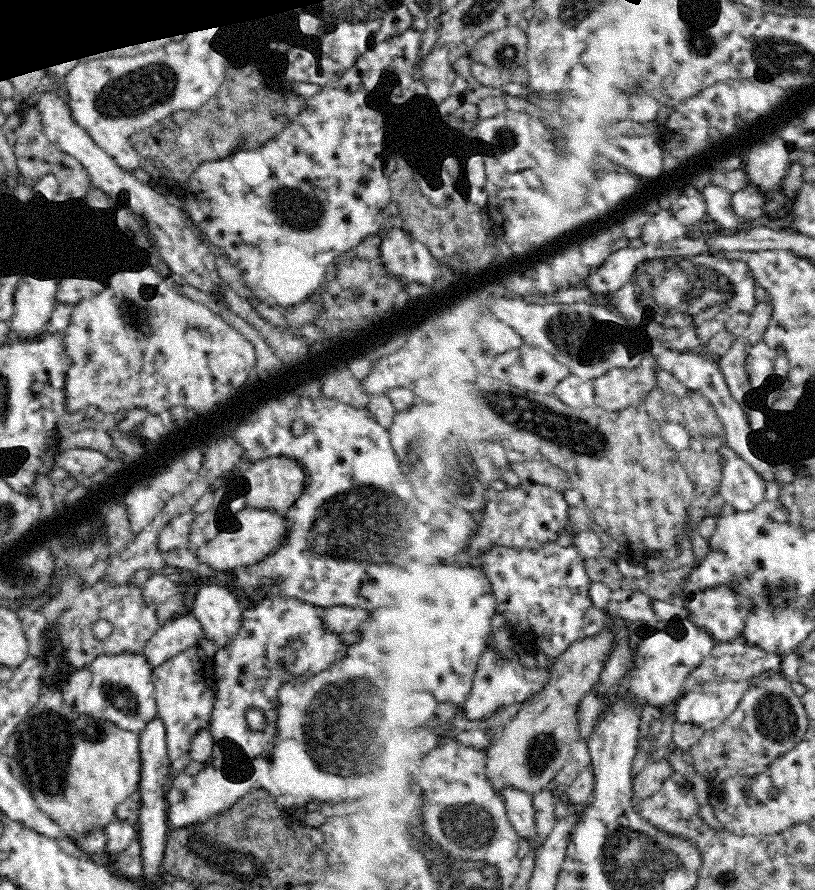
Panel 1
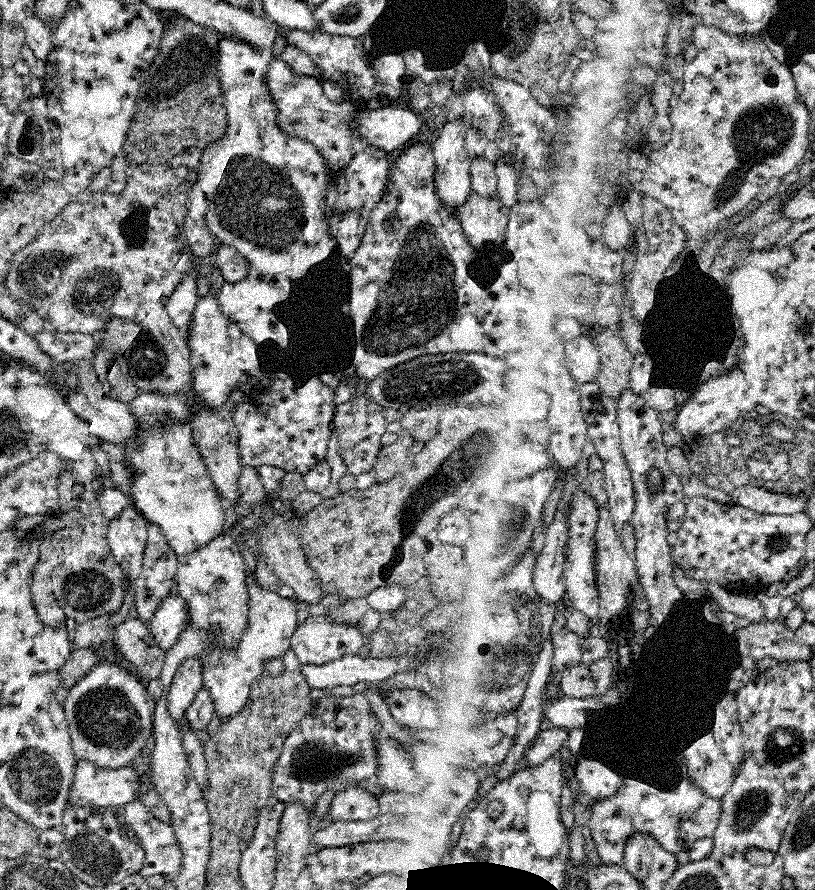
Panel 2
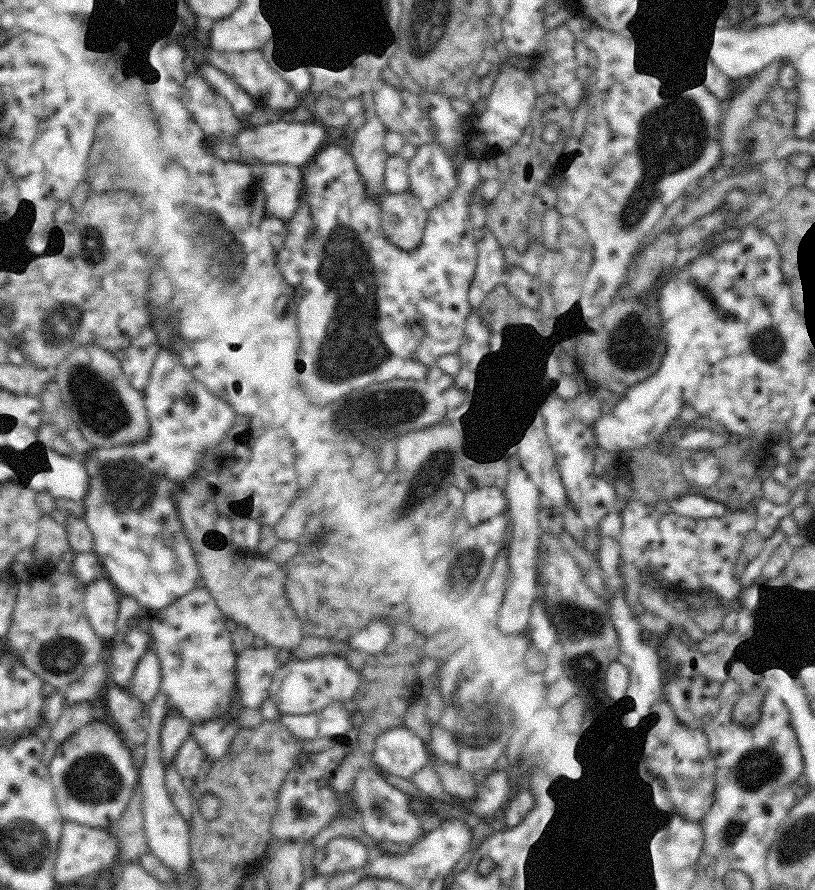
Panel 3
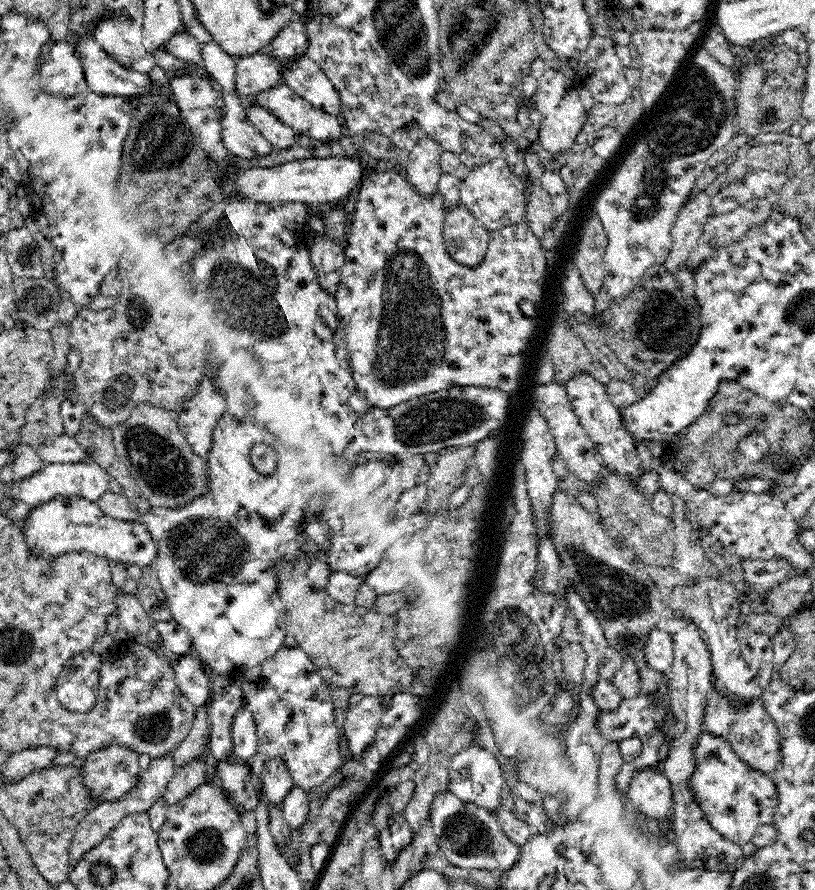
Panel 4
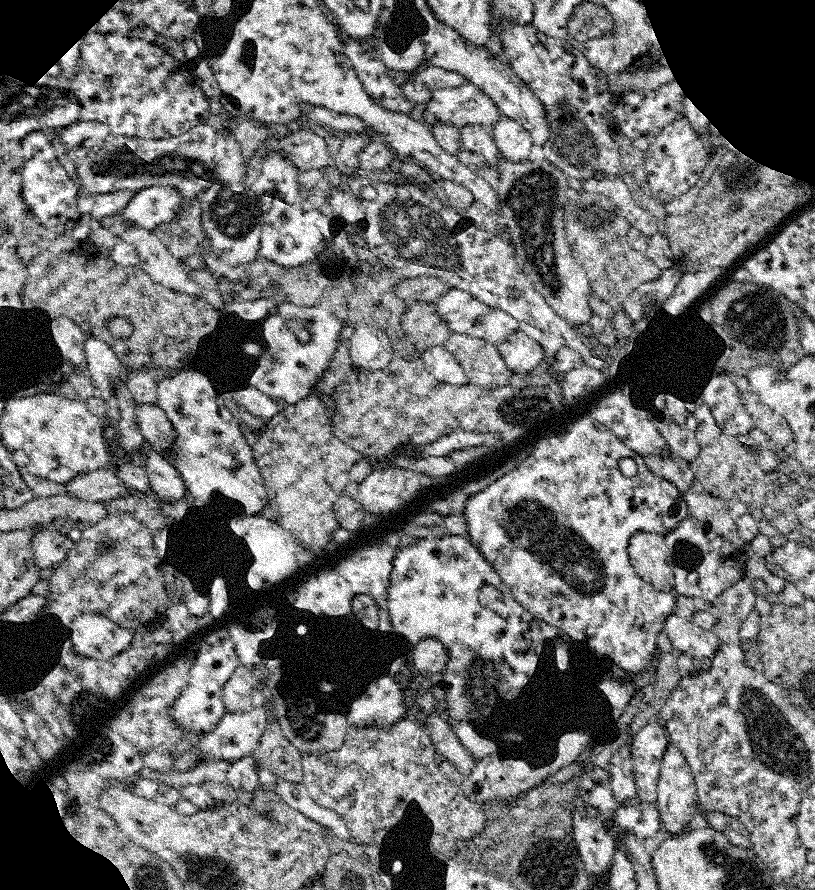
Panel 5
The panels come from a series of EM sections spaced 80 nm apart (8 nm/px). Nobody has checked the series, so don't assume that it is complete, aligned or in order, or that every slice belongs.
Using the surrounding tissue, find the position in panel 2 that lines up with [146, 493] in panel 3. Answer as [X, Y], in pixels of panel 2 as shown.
[178, 434]

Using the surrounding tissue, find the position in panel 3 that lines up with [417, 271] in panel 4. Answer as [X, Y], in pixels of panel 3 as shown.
[355, 244]

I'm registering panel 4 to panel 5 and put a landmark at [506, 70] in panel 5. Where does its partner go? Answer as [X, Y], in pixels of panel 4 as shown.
[706, 702]

